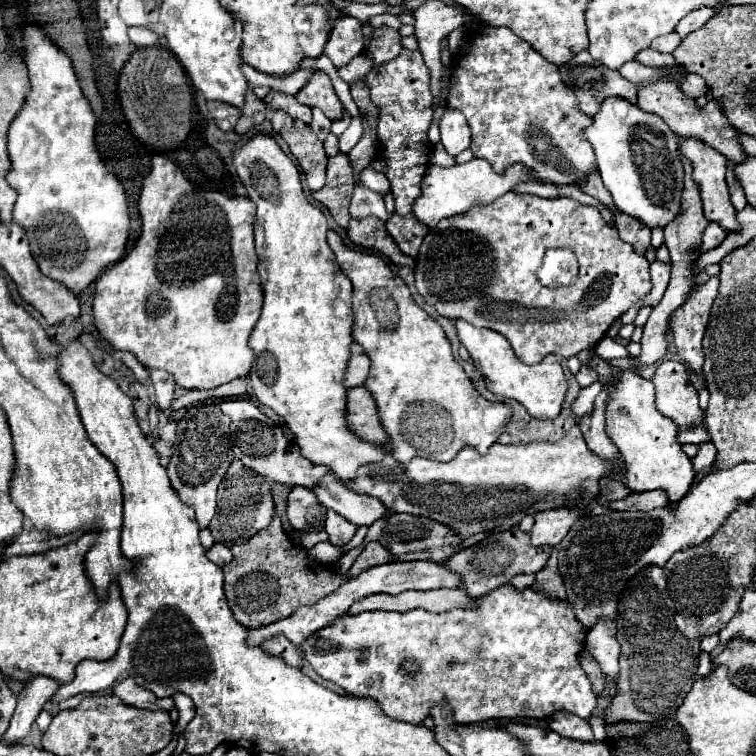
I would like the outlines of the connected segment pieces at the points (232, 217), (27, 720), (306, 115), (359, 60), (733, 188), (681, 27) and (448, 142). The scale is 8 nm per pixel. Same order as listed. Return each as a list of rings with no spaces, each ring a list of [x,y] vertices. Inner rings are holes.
[[[154,155],[152,169],[144,179],[142,193],[140,193],[140,217],[142,217],[142,231],[134,245],[134,249],[120,261],[110,265],[96,281],[96,293],[94,293],[94,323],[103,339],[110,341],[114,349],[118,351],[132,351],[136,359],[146,365],[148,369],[164,369],[174,375],[176,383],[180,387],[188,389],[214,389],[224,383],[230,383],[236,377],[248,375],[252,367],[252,349],[248,347],[248,337],[260,317],[264,293],[260,285],[260,275],[256,271],[258,255],[254,251],[254,217],[256,217],[256,205],[242,195],[226,195],[222,191],[208,191],[194,187],[180,167],[174,165],[166,155]]]
[[[36,675],[36,677],[28,679],[24,689],[18,695],[18,705],[16,705],[14,717],[2,739],[8,743],[16,743],[18,739],[26,737],[34,719],[38,717],[42,705],[54,695],[54,691],[58,691],[58,687],[60,687],[58,681],[44,677],[44,675]]]
[[[270,91],[268,97],[266,97],[266,103],[268,103],[272,109],[282,109],[282,111],[286,111],[290,117],[300,119],[300,121],[304,121],[306,125],[312,123],[312,109],[310,109],[308,105],[298,103],[294,97],[290,97],[290,95],[286,95],[286,93],[274,93],[274,91]]]
[[[358,55],[358,57],[352,59],[348,65],[340,67],[340,69],[338,69],[338,75],[340,75],[346,83],[352,83],[354,79],[366,75],[366,71],[370,71],[370,69],[372,69],[370,59],[366,59],[366,55]]]
[[[728,165],[728,171],[726,171],[726,181],[728,181],[728,187],[730,187],[730,199],[734,203],[734,207],[740,211],[746,207],[746,195],[744,195],[744,189],[740,185],[740,181],[736,179],[734,175],[734,165]]]
[[[700,7],[700,9],[696,9],[696,11],[692,11],[692,13],[688,13],[680,23],[678,23],[678,27],[676,27],[676,31],[678,31],[678,35],[688,35],[688,33],[692,33],[692,31],[696,31],[696,29],[700,29],[708,19],[712,19],[718,11],[720,11],[722,7]]]
[[[450,107],[444,109],[444,117],[440,121],[440,133],[442,133],[442,145],[448,151],[448,155],[456,157],[464,149],[470,147],[470,127],[460,111],[454,111]]]

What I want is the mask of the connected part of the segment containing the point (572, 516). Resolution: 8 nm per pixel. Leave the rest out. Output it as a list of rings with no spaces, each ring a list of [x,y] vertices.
[[[554,509],[554,511],[542,511],[536,515],[536,523],[530,531],[530,539],[534,547],[542,545],[558,545],[570,527],[580,519],[578,509]]]

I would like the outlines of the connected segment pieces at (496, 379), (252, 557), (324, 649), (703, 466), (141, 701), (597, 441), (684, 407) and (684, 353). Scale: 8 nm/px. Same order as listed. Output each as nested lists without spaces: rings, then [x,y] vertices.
[[[460,319],[454,321],[454,327],[458,331],[460,343],[468,349],[474,365],[480,369],[480,373],[486,379],[486,387],[494,395],[502,395],[506,399],[514,399],[514,401],[522,403],[534,419],[550,421],[550,419],[558,417],[566,391],[568,391],[568,381],[564,377],[562,365],[556,359],[556,355],[546,355],[546,359],[538,365],[524,365],[516,357],[512,345],[500,333],[490,331],[490,329],[478,329]]]
[[[278,515],[272,517],[272,523],[258,531],[248,543],[232,547],[234,559],[222,567],[226,575],[226,599],[234,617],[250,627],[258,629],[278,619],[286,619],[300,605],[314,605],[330,591],[340,587],[342,581],[374,567],[390,561],[390,553],[376,541],[368,543],[362,555],[356,559],[348,575],[338,575],[330,565],[322,565],[306,555],[304,549],[298,549],[290,543],[290,537],[282,529],[282,521]]]
[[[502,585],[490,591],[478,609],[470,611],[458,609],[434,615],[414,609],[406,613],[370,611],[354,617],[344,615],[330,627],[306,637],[300,651],[322,679],[344,687],[350,695],[370,697],[386,715],[410,723],[422,723],[430,707],[442,699],[450,703],[458,723],[514,717],[544,719],[556,711],[568,711],[590,721],[596,709],[596,695],[578,663],[584,637],[586,627],[578,623],[568,601],[550,599],[534,589],[518,593],[510,585]]]
[[[702,443],[698,447],[700,447],[698,455],[692,459],[694,471],[696,473],[714,473],[716,471],[716,457],[718,457],[716,447],[712,443]]]
[[[124,677],[120,681],[116,681],[112,685],[112,695],[116,695],[122,703],[130,705],[130,707],[138,707],[138,709],[148,709],[148,711],[156,711],[156,709],[166,709],[170,711],[174,707],[174,701],[170,697],[154,697],[152,691],[146,691],[144,687],[140,687],[132,677]]]
[[[602,391],[594,399],[594,411],[590,415],[580,417],[580,429],[586,439],[586,445],[600,457],[608,461],[618,461],[618,449],[610,441],[606,433],[606,403],[608,403],[608,391]]]
[[[674,359],[664,361],[656,369],[652,383],[656,387],[656,407],[678,423],[680,429],[686,429],[686,423],[694,423],[694,419],[702,415],[698,393],[690,383],[684,363]]]
[[[710,277],[708,283],[704,283],[702,287],[696,287],[690,293],[690,299],[674,313],[674,321],[670,325],[676,353],[688,365],[688,369],[702,379],[704,379],[702,337],[710,317],[710,307],[714,303],[712,299],[718,293],[718,285],[720,285],[720,279]]]

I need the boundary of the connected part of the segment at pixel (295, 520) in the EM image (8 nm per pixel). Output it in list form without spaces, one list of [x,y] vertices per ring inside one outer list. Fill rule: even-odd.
[[[294,487],[288,493],[288,521],[296,531],[322,531],[326,507],[318,503],[306,487]]]

